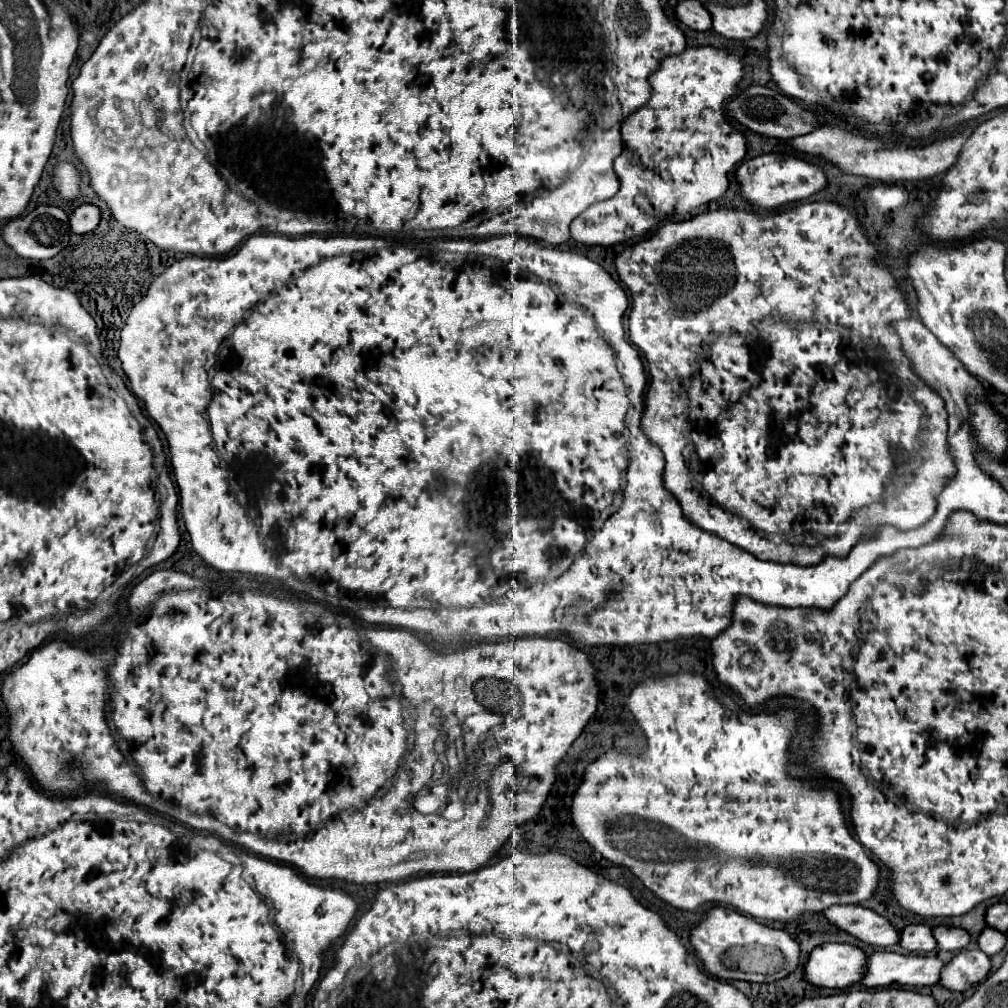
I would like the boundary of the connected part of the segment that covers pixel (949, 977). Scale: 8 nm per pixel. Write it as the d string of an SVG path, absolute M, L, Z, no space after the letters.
M960 951L956 953L940 971L938 983L950 991L966 991L972 985L978 985L990 971L990 957L974 951Z

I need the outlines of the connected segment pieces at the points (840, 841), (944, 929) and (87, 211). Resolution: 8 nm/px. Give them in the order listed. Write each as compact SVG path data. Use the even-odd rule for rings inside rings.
M680 673L668 679L644 681L628 697L628 709L646 735L646 751L640 755L608 751L604 757L590 763L586 767L584 781L578 787L572 801L572 819L574 819L576 829L602 857L606 857L608 861L616 865L628 867L656 897L686 911L696 911L704 903L737 905L738 911L756 919L788 923L788 921L798 919L802 913L822 913L824 909L832 905L862 903L868 897L872 897L878 885L878 865L870 859L866 849L850 835L844 823L844 813L842 813L838 795L830 791L825 782L815 782L813 787L812 780L792 777L787 772L791 761L786 749L788 749L790 737L796 731L796 713L788 709L780 713L756 713L756 715L742 711L738 717L732 711L724 709L720 703L716 703L716 699L710 693L710 683L702 675L694 675L694 673Z
M938 925L932 929L932 935L938 943L938 949L942 951L960 951L970 943L970 935L960 929L960 927L950 927L950 925Z
M80 205L70 213L70 229L72 233L88 233L92 231L100 221L100 209L94 205Z

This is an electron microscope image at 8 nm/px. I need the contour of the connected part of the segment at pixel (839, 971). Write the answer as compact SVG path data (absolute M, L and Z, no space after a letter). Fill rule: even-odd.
M824 943L810 953L804 965L804 981L816 987L844 989L858 983L864 961L866 955L858 947Z

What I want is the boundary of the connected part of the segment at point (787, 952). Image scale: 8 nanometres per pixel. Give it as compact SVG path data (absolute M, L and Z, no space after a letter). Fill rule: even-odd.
M712 907L690 931L690 945L704 969L716 979L742 979L754 983L770 983L786 977L798 967L798 943L782 929L772 929L756 923L728 907ZM748 945L748 947L744 947Z

